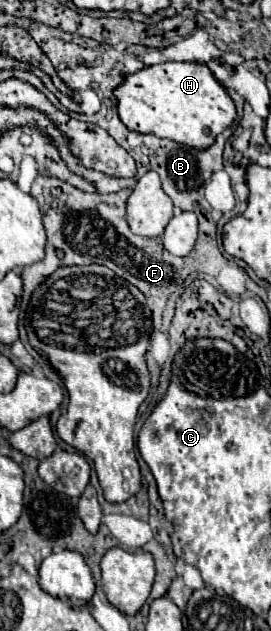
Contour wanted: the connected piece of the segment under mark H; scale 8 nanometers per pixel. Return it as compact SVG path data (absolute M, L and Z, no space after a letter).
M164 62L146 66L124 78L116 88L120 120L134 132L168 138L196 150L212 146L216 136L236 120L236 108L228 90L214 78L208 66L196 62Z

